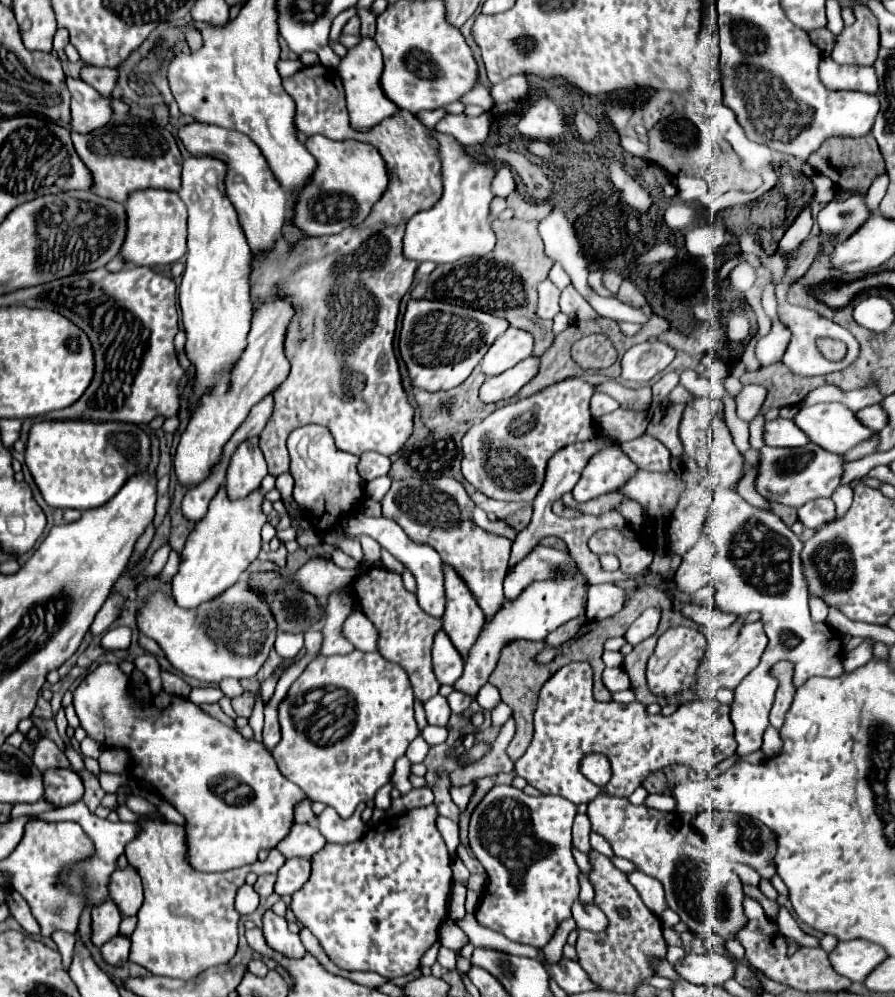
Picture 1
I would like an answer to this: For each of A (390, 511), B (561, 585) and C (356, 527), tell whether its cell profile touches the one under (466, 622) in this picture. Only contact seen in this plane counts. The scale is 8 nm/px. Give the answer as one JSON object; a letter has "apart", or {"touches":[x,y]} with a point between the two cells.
{"A":{"touches":[467,588]},"B":{"touches":[475,641]},"C":{"touches":[444,591]}}

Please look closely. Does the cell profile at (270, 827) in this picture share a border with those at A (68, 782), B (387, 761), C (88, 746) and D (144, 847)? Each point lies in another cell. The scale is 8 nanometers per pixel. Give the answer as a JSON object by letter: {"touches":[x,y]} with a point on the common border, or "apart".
{"A":"apart","B":{"touches":[286,777]},"C":{"touches":[94,741]},"D":{"touches":[192,864]}}

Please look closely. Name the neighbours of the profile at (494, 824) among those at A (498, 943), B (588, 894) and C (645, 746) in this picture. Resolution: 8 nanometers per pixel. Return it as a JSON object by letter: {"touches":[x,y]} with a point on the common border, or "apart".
{"A":{"touches":[503,935]},"B":{"touches":[579,884]},"C":{"touches":[562,797]}}

